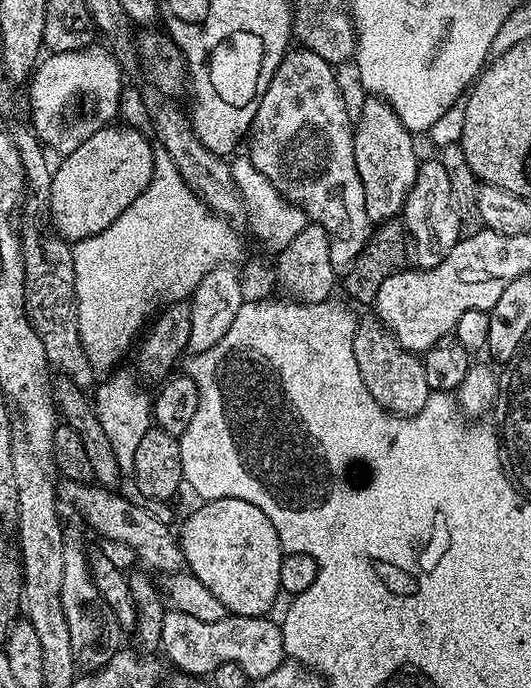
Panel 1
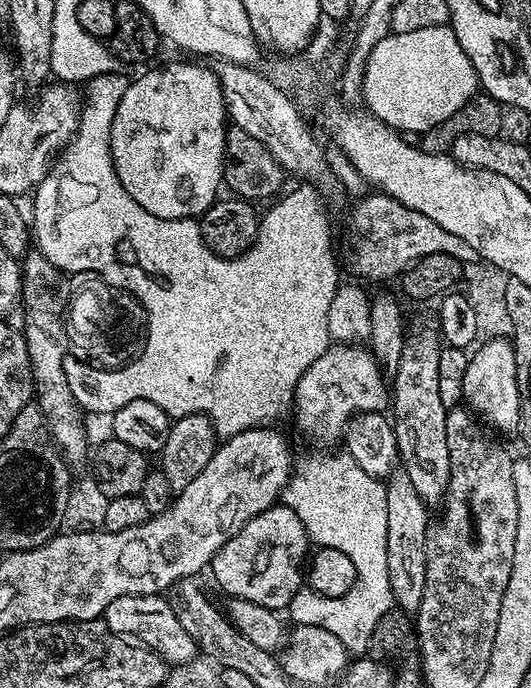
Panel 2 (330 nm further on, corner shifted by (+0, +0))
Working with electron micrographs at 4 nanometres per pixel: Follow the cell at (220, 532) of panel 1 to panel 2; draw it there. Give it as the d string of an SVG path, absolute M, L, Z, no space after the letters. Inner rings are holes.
M277 502L262 514L250 518L234 538L218 550L212 559L210 573L229 597L252 600L258 606L273 610L287 609L288 603L302 588L302 569L310 552L310 541L298 514L283 502Z

